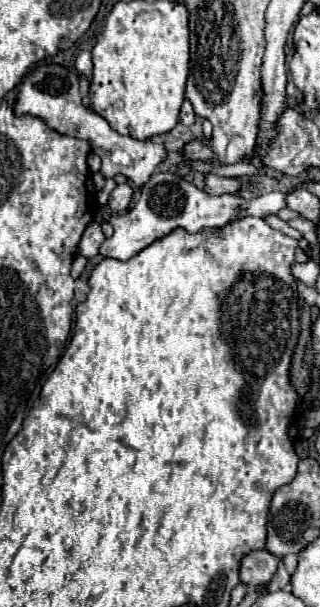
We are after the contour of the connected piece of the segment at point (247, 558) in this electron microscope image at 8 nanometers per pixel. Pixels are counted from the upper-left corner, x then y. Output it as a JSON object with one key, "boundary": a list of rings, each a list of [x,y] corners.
{"boundary":[[[267,549],[261,551],[249,551],[241,559],[239,577],[245,585],[259,585],[263,587],[273,579],[273,573],[277,569],[277,557],[271,555]]]}

